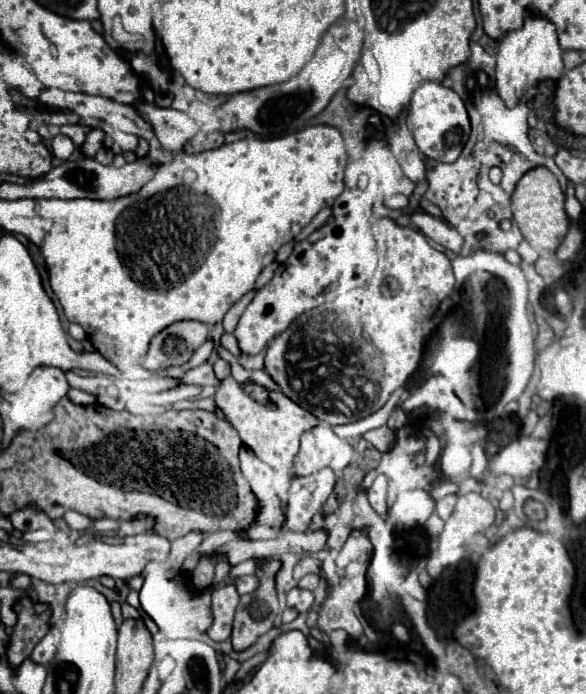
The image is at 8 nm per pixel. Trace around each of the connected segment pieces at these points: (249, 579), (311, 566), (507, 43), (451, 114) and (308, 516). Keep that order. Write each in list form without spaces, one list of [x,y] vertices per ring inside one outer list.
[[[247,575],[247,577],[239,577],[239,579],[235,579],[235,587],[237,587],[239,595],[245,595],[245,593],[255,591],[257,583],[259,583],[257,575]]]
[[[303,557],[299,559],[299,563],[295,565],[295,579],[301,579],[307,573],[319,573],[321,571],[321,563],[313,557]]]
[[[533,13],[525,19],[525,25],[517,31],[509,31],[497,47],[497,95],[507,107],[515,107],[529,87],[539,85],[545,79],[559,79],[563,73],[563,51],[557,41],[555,25]]]
[[[425,81],[421,83],[409,103],[409,111],[411,111],[411,125],[413,125],[413,139],[419,147],[419,151],[435,161],[443,161],[443,163],[453,163],[467,137],[469,137],[469,117],[467,117],[467,109],[461,101],[461,97],[449,89],[443,87],[441,83],[435,81]]]
[[[323,469],[315,475],[295,475],[289,487],[289,503],[285,511],[285,529],[307,531],[313,515],[333,493],[335,475]]]

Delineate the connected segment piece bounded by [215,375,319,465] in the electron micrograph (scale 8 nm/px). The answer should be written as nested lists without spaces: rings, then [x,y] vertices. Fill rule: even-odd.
[[[229,375],[221,381],[221,385],[217,387],[217,395],[215,395],[215,403],[217,407],[225,413],[227,421],[237,429],[241,443],[245,447],[249,447],[259,459],[265,459],[267,451],[271,449],[271,445],[277,449],[281,463],[285,465],[293,465],[293,459],[299,453],[299,439],[305,431],[311,431],[313,427],[319,425],[319,419],[315,419],[309,411],[305,411],[303,407],[295,405],[289,397],[285,397],[279,389],[269,389],[269,401],[273,403],[273,407],[263,405],[259,401],[255,401],[253,397],[249,397],[245,393],[245,389]]]

